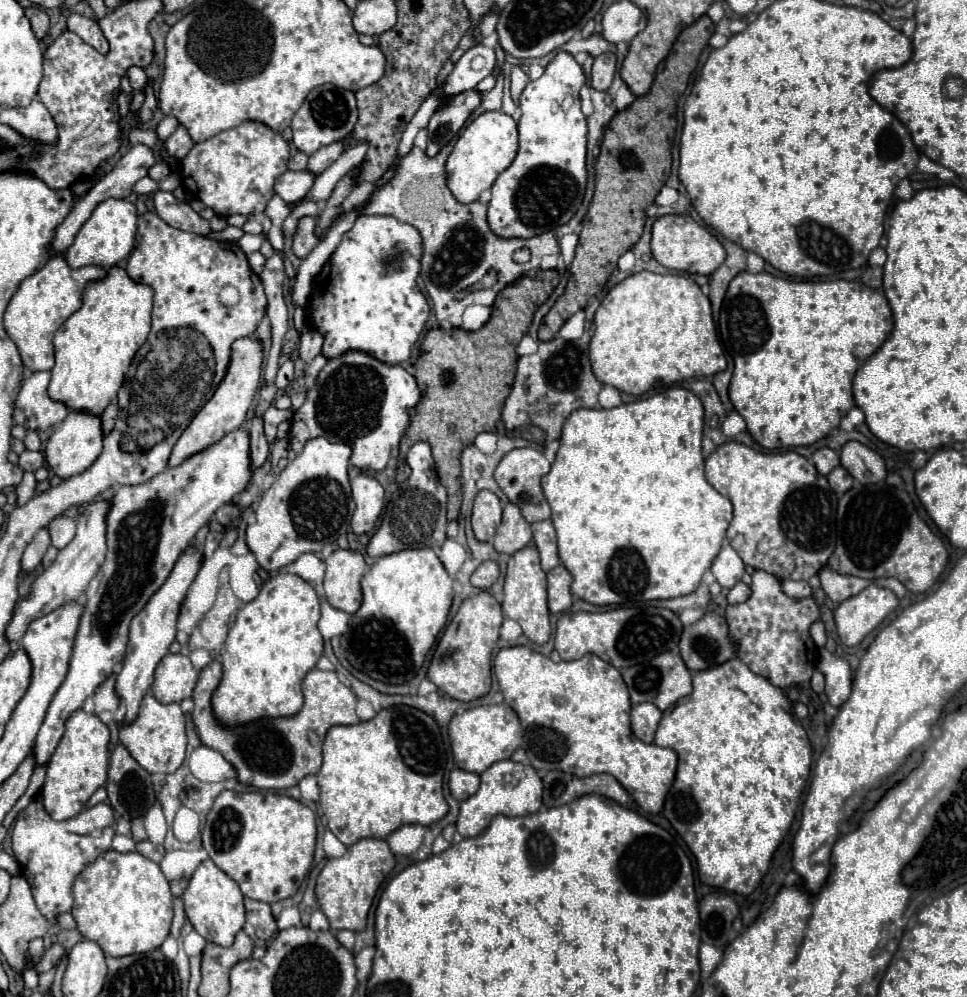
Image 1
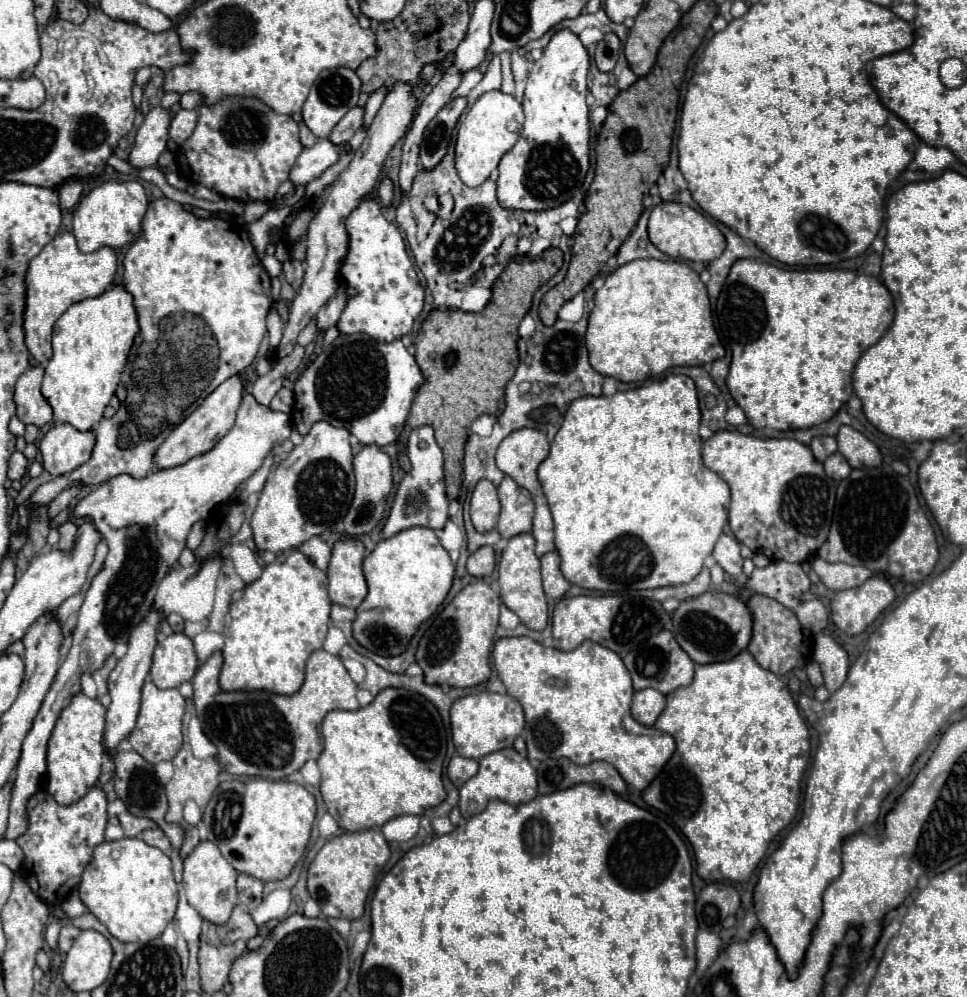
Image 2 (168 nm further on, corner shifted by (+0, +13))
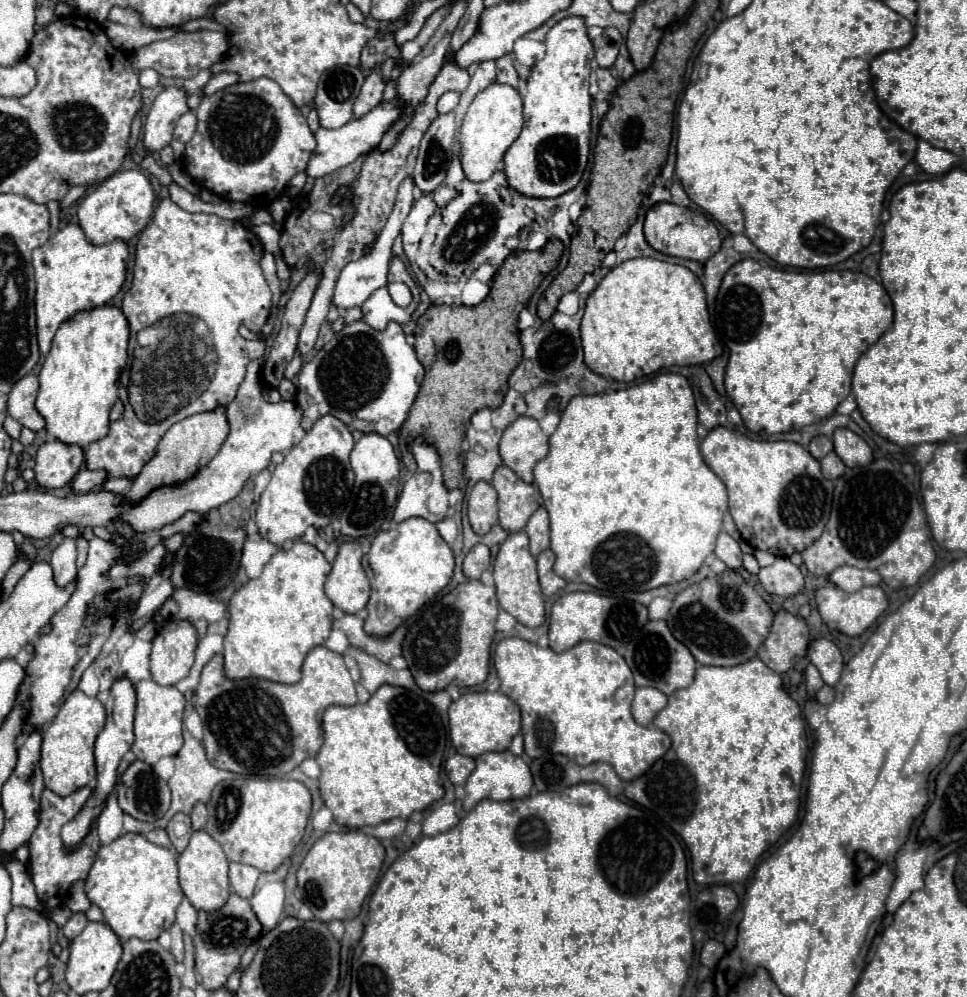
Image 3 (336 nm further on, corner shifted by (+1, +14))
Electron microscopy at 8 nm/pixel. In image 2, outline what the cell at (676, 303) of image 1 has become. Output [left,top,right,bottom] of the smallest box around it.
[585,259,725,383]

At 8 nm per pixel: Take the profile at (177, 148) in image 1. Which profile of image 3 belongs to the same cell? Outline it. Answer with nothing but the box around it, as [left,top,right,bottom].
[174,112,196,142]

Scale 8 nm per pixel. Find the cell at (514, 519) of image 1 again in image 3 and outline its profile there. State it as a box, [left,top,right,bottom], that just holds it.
[492,464,540,532]

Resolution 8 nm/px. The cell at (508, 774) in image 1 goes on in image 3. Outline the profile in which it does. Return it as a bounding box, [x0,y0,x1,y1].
[462,750,532,812]

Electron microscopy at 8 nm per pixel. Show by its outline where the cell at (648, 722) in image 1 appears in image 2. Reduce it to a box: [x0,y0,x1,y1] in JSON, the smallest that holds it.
[631,689,665,725]

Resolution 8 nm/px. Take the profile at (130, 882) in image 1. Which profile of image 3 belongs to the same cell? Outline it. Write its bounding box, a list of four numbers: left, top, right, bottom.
[86,834,184,940]

